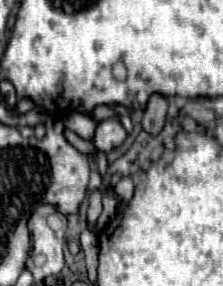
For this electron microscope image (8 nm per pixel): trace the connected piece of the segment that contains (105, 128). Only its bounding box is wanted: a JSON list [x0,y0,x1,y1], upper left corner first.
[94,118,126,152]

